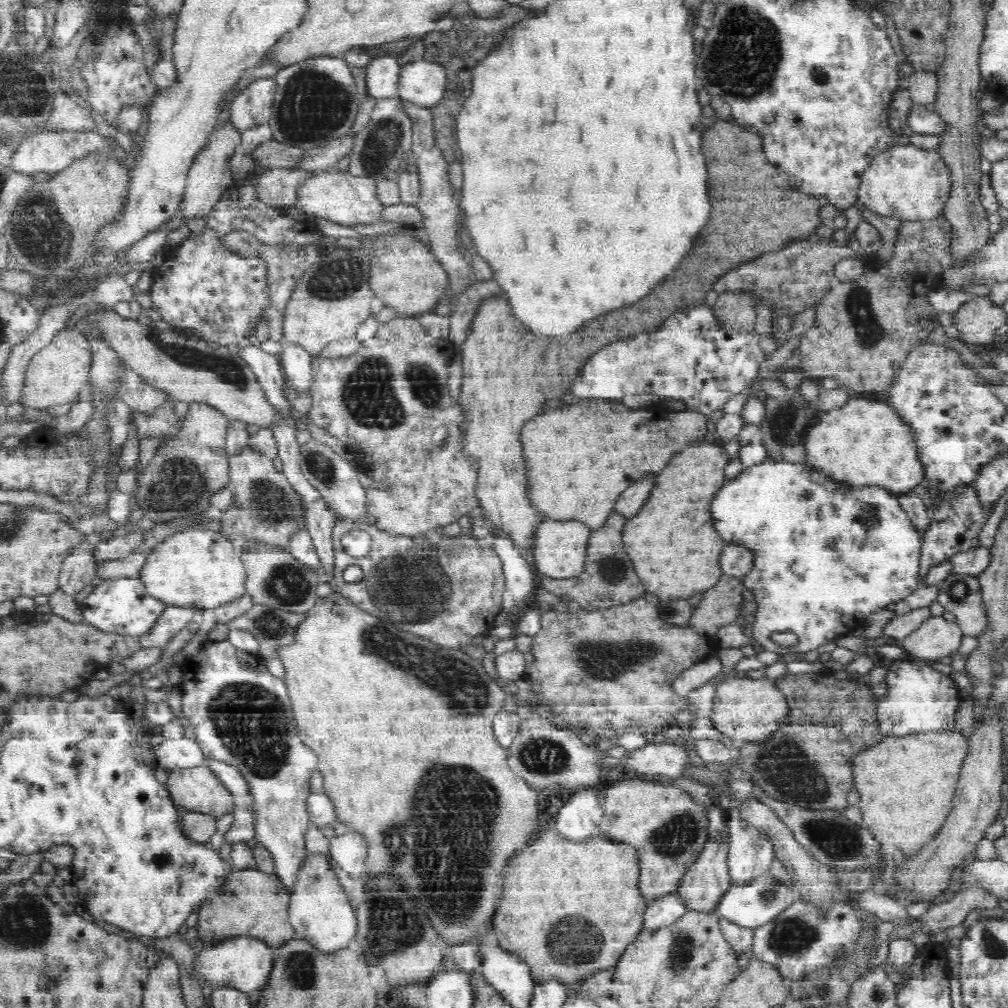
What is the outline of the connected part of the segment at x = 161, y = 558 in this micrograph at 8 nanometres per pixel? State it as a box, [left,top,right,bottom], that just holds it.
[140,530,247,611]

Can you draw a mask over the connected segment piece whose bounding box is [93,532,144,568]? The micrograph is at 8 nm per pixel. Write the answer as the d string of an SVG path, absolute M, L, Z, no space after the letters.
M130 533L126 536L112 537L94 544L93 562L96 568L104 566L106 562L129 556L142 541L143 533Z

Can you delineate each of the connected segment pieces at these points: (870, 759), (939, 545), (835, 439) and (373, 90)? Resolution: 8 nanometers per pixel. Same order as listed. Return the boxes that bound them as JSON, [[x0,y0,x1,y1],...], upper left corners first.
[[852,731,969,857],[916,487,988,586],[803,394,922,493],[366,55,403,99]]

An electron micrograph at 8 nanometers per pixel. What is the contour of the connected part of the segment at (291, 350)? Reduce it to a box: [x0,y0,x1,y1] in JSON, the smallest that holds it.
[281,342,314,391]

